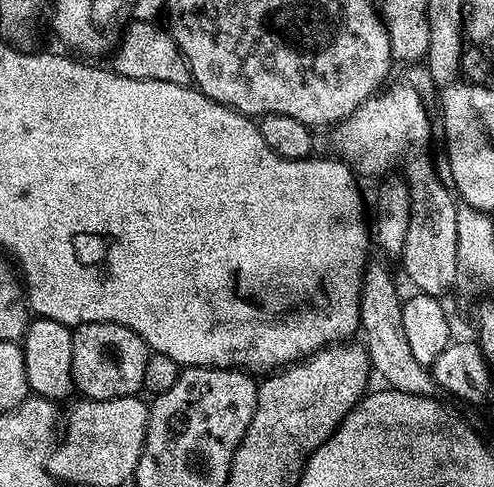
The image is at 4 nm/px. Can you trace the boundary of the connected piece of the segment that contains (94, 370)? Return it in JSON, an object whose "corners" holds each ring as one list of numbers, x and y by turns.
{"corners":[[84,316,69,324,71,334,71,366,75,370,75,385,89,398,132,396,143,385,143,369,151,359,154,346,137,326,118,316]]}

